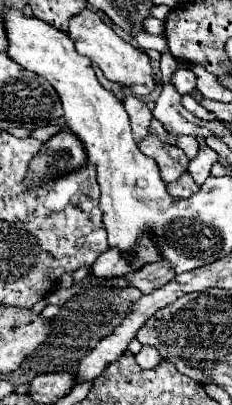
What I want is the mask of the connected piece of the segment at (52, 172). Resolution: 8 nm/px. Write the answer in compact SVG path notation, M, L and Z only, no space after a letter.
M63 128L59 134L55 134L43 144L39 154L33 156L25 180L29 182L29 186L39 186L71 174L71 170L77 170L85 164L87 154L81 142L73 136L71 130Z

